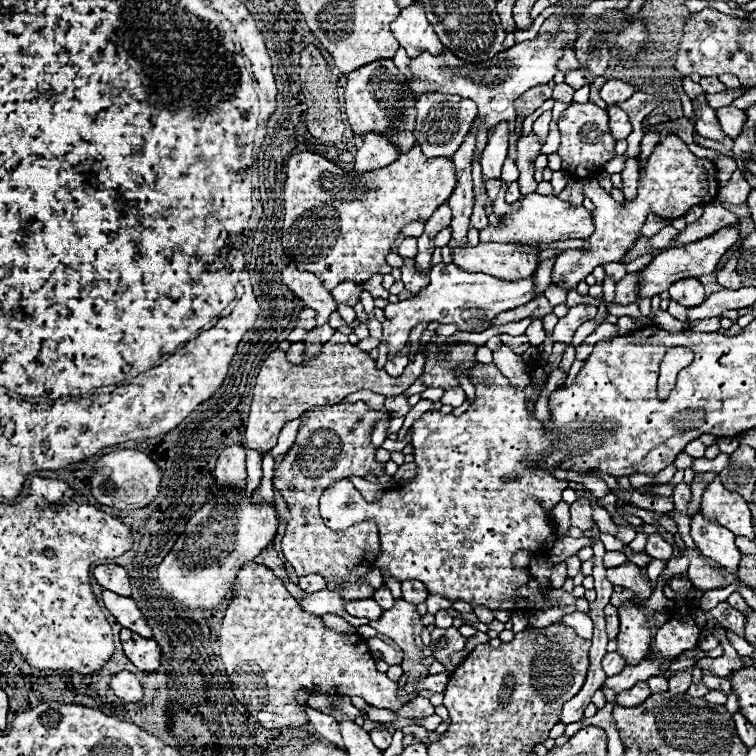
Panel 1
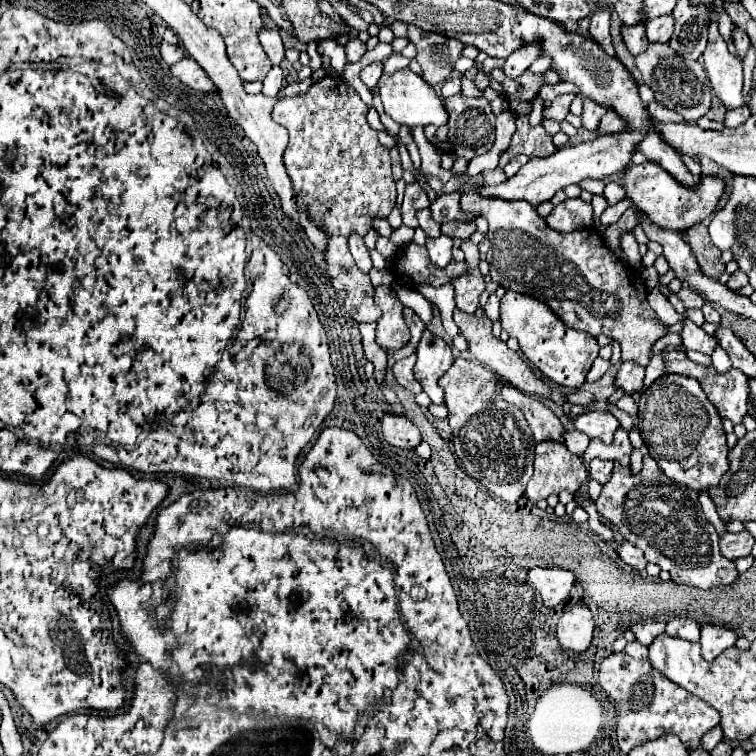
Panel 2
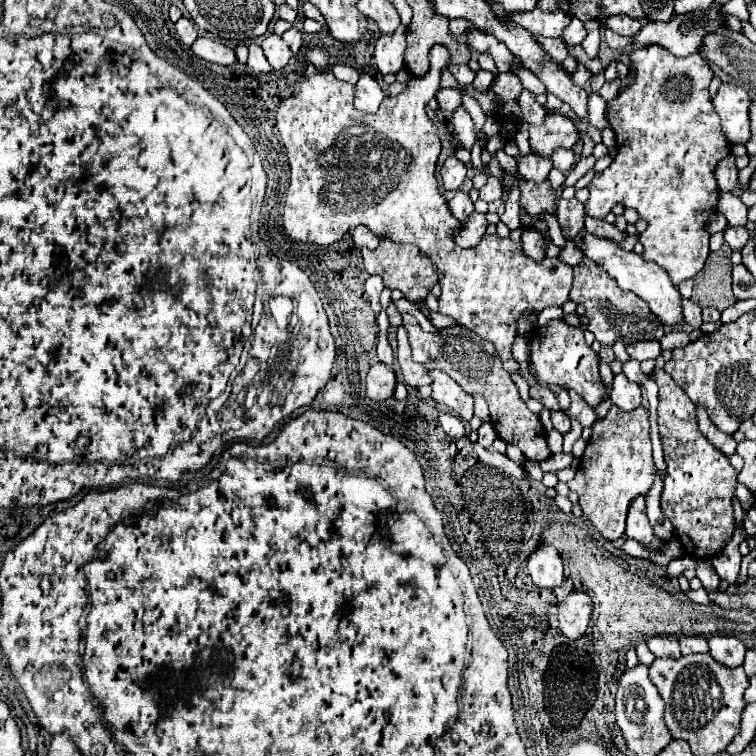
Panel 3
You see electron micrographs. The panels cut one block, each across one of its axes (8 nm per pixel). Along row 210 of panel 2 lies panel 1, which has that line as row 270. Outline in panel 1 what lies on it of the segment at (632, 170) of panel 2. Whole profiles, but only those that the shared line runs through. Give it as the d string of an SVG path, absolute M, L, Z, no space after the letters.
M724 228L704 240L698 240L694 244L682 246L682 248L668 248L664 252L660 252L642 272L642 282L640 282L640 298L652 298L656 294L666 292L676 280L684 280L684 278L698 278L704 274L712 274L714 266L718 264L718 260L724 256L724 252L738 240L738 228Z

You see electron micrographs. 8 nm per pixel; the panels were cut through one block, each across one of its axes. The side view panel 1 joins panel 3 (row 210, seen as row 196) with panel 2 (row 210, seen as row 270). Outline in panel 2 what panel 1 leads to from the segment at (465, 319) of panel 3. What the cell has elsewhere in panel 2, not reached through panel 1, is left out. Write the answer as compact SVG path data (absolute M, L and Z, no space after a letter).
M324 76L322 80L314 82L302 96L282 98L276 100L272 118L274 122L282 124L288 134L290 142L284 152L284 164L292 178L294 190L300 194L300 206L308 206L308 216L324 224L326 234L330 236L350 236L352 232L364 236L372 228L372 220L388 218L396 204L396 186L392 180L392 163L388 148L378 142L378 132L372 130L366 122L368 104L360 100L356 90L348 86L340 76Z

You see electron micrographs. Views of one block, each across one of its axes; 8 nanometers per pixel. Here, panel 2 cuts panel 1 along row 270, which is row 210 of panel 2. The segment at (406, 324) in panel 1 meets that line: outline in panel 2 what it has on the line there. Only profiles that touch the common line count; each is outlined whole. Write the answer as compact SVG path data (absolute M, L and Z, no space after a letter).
M452 192L452 194L442 194L438 196L432 204L430 204L430 212L432 212L432 218L438 222L438 224L444 224L444 222L474 222L474 218L478 214L468 214L466 210L460 208L460 192Z

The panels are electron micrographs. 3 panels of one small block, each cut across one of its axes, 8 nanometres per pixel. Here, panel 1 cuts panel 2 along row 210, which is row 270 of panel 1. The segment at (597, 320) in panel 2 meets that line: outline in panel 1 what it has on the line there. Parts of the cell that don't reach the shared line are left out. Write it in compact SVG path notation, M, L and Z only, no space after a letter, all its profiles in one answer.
M478 244L452 248L454 264L468 272L484 272L500 280L524 280L536 274L538 252L526 244Z

